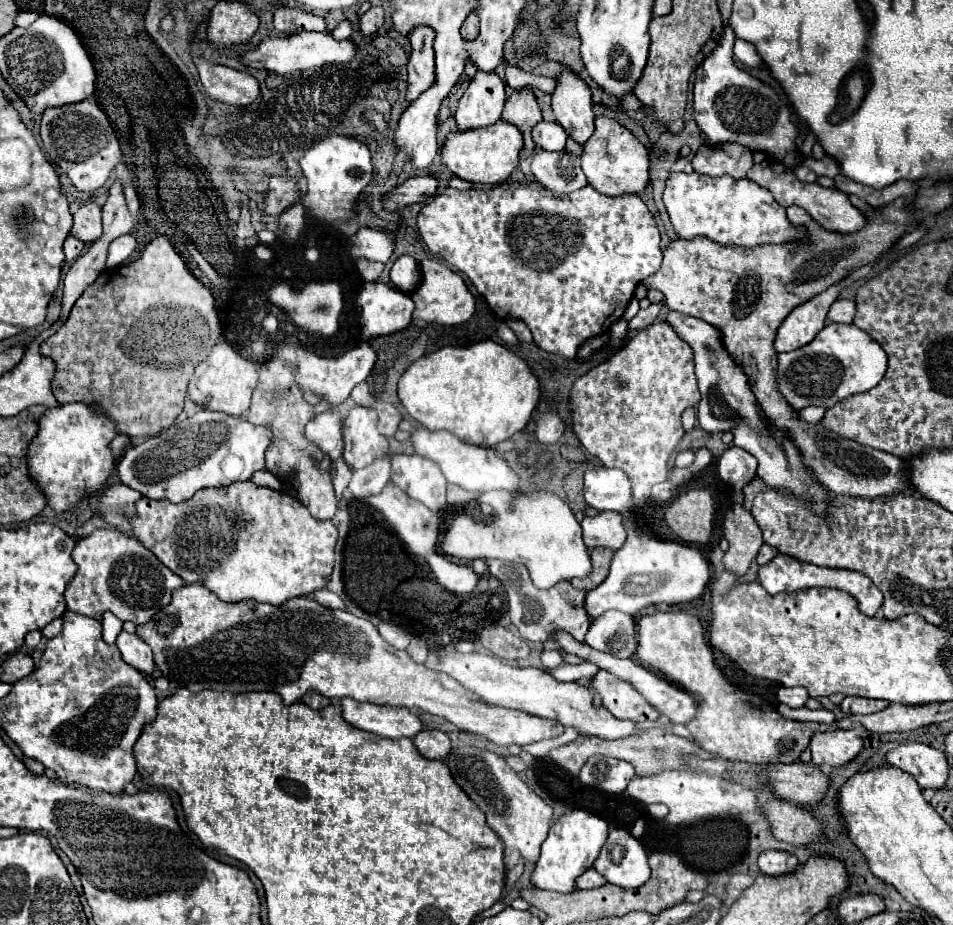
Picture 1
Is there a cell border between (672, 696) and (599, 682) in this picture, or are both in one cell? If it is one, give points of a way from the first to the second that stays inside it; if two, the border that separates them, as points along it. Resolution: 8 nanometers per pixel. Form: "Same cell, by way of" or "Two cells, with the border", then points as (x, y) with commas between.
Two cells, with the border (599, 670), (609, 671), (622, 681), (629, 683), (659, 714)

